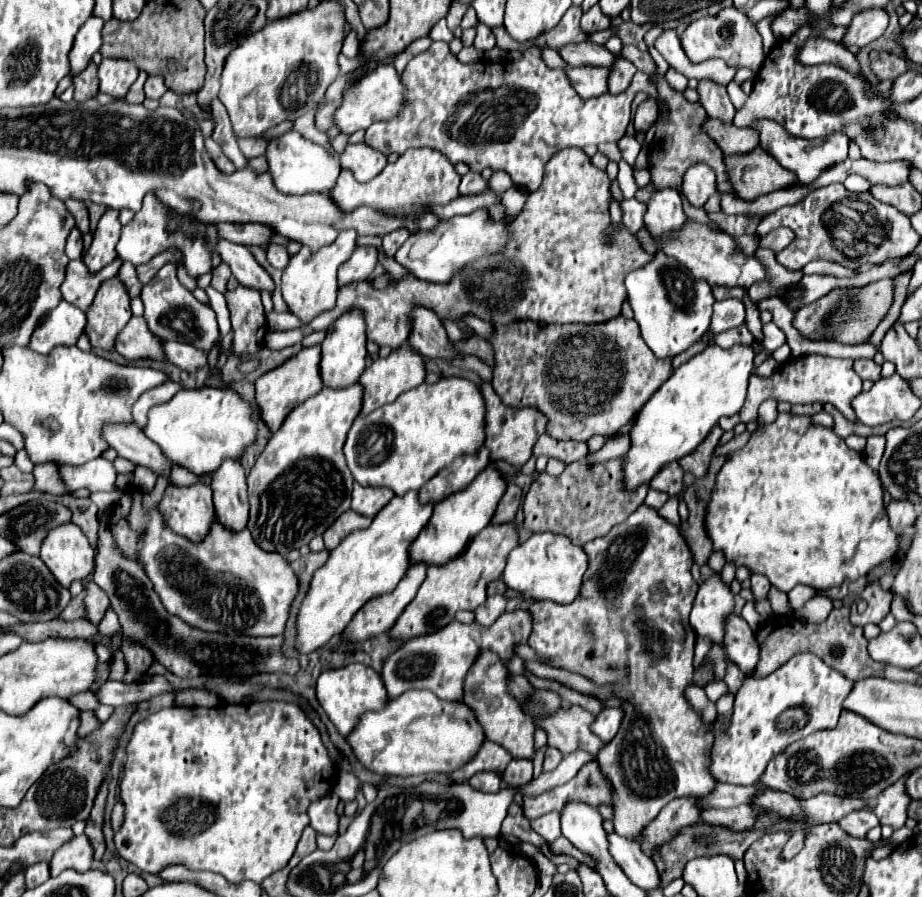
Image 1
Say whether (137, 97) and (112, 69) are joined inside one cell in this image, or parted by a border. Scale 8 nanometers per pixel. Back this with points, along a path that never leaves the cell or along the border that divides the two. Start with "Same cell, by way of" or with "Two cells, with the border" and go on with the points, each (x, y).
Two cells, with the border (125, 97), (128, 93), (128, 90), (132, 87), (132, 84), (134, 84), (134, 82), (138, 79), (139, 71)

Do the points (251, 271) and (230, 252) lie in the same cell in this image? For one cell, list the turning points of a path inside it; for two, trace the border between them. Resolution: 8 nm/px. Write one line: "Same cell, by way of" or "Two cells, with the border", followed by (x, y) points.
Same cell, by way of (238, 258)

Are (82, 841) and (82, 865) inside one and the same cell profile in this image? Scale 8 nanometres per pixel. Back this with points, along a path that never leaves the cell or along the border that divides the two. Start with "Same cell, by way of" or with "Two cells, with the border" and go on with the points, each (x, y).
Same cell, by way of (85, 857)

